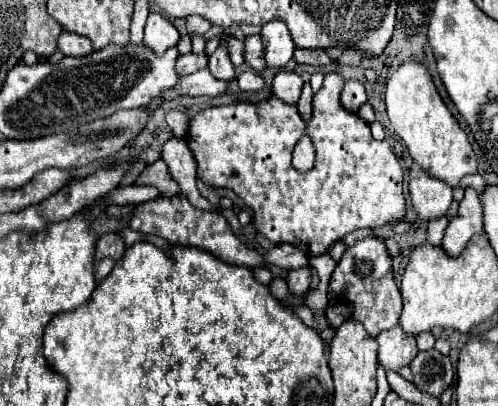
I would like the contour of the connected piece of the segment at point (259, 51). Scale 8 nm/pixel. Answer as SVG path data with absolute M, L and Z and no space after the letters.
M252 34L252 36L246 36L244 40L246 44L246 64L258 72L266 70L264 66L264 46L260 42L260 34Z

